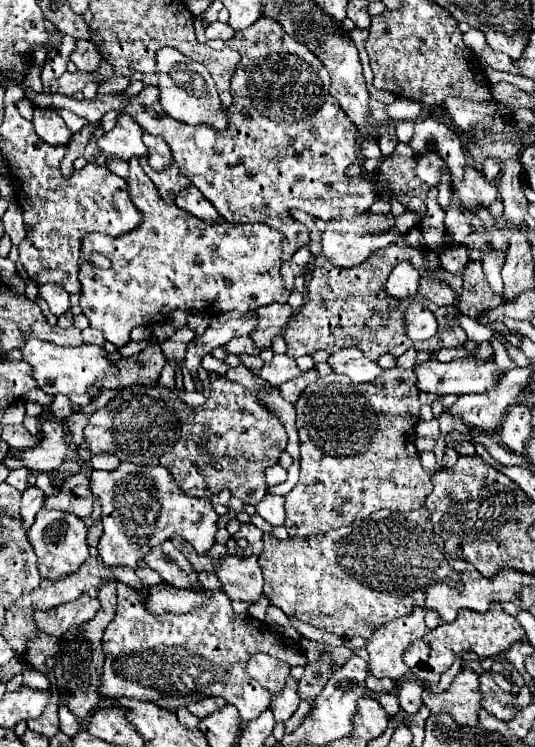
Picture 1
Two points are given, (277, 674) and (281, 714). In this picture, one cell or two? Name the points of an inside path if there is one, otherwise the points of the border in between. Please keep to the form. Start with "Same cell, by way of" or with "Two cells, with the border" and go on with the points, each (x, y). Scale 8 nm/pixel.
Two cells, with the border (272, 695), (278, 695), (278, 693), (282, 692), (282, 689), (285, 687), (286, 681), (290, 676)

